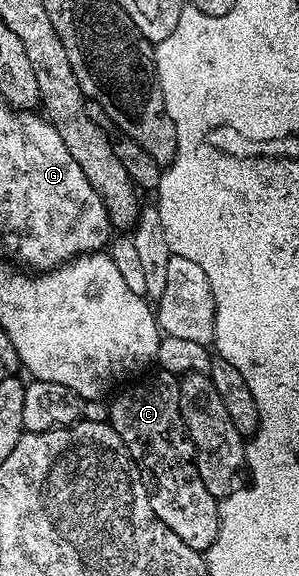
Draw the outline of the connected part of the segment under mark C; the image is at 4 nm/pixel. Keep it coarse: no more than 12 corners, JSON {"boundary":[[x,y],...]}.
{"boundary":[[157,370],[111,400],[156,516],[190,549],[218,537],[179,378]]}

